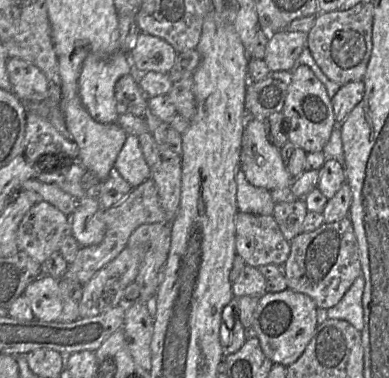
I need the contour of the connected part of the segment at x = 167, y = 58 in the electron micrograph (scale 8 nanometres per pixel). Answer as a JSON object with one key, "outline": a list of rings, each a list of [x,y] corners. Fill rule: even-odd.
{"outline":[[[140,32],[128,56],[137,74],[168,74],[175,64],[177,52],[163,39]]]}

